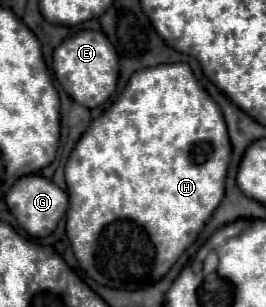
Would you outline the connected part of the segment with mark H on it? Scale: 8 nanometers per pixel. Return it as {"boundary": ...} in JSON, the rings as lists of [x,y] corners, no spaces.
{"boundary":[[[173,63],[173,65],[157,65],[147,67],[131,75],[129,85],[119,95],[119,99],[113,103],[109,111],[105,111],[99,119],[91,123],[91,127],[81,135],[77,141],[67,165],[65,165],[65,181],[67,181],[67,193],[69,193],[69,209],[67,209],[67,237],[71,241],[73,253],[81,265],[81,269],[95,279],[97,283],[111,287],[111,289],[147,289],[153,283],[157,283],[181,257],[181,253],[197,239],[199,231],[207,223],[207,219],[213,215],[213,211],[219,207],[221,199],[225,197],[225,177],[227,167],[231,159],[231,143],[225,119],[221,115],[219,105],[209,97],[209,93],[197,83],[191,67],[187,63]]]}

